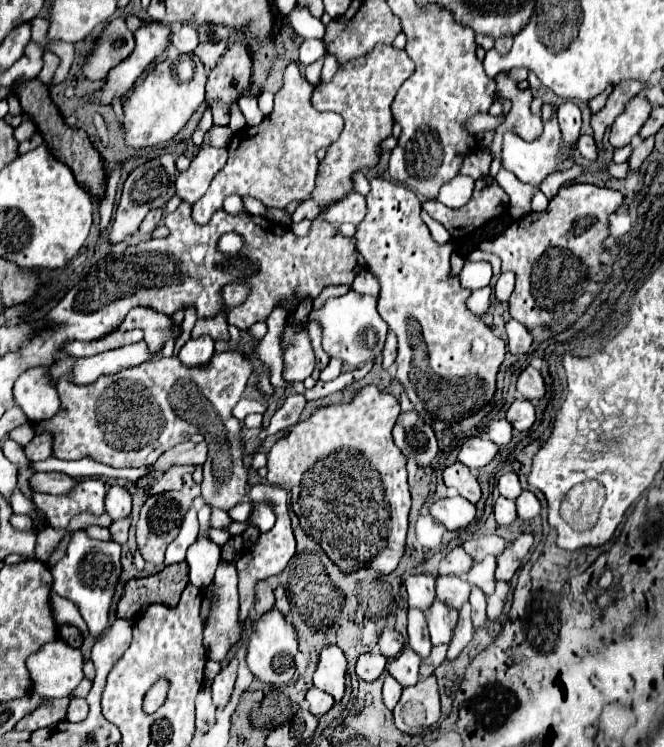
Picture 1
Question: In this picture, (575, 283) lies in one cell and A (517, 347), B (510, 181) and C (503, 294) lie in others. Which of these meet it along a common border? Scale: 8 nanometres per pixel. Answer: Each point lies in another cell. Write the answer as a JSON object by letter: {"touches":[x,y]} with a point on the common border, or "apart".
{"A":{"touches":[521,323]},"B":{"touches":[523,215]},"C":{"touches":[514,282]}}

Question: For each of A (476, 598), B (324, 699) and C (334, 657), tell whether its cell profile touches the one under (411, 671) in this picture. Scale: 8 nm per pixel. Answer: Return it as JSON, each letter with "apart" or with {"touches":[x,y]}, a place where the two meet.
{"A":"apart","B":"apart","C":"apart"}

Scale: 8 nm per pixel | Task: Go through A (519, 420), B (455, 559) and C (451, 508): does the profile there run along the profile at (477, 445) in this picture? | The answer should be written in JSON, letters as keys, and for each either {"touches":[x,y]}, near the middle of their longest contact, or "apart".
{"A":"apart","B":"apart","C":"apart"}

